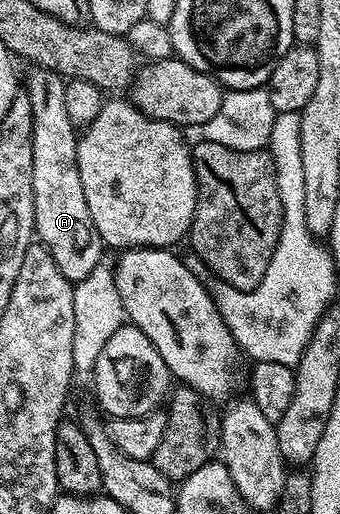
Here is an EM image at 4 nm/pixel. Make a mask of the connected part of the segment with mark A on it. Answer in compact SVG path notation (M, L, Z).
M40 67L32 68L31 78L25 85L29 95L29 107L33 111L33 203L35 204L35 237L53 255L61 275L72 283L81 281L104 260L105 246L97 227L93 227L93 215L89 215L89 203L85 203L85 187L81 187L81 171L77 167L77 128L70 122L65 107L66 84L59 74Z

